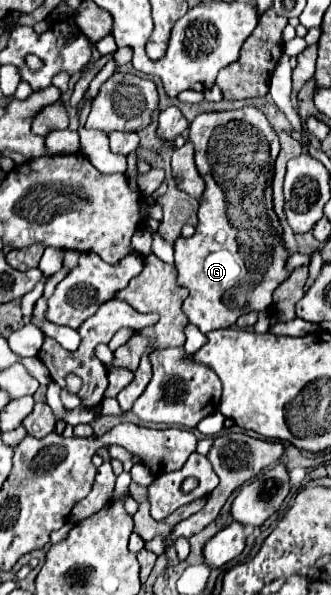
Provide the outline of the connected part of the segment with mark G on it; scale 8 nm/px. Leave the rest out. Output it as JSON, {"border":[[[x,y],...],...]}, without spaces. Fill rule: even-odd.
{"border":[[[242,108],[242,110],[232,110],[232,112],[208,112],[208,114],[200,114],[192,124],[190,124],[190,142],[194,144],[194,160],[196,160],[196,170],[198,174],[204,178],[204,194],[200,198],[200,206],[198,206],[198,224],[194,230],[194,236],[190,238],[178,238],[174,242],[174,264],[178,270],[178,284],[190,290],[190,296],[186,298],[182,309],[186,312],[186,316],[190,324],[197,326],[203,334],[208,334],[212,330],[218,328],[228,328],[236,322],[238,316],[248,314],[252,310],[262,312],[272,304],[272,292],[290,276],[290,272],[286,270],[286,262],[290,258],[290,252],[284,246],[282,240],[282,248],[280,248],[280,220],[274,212],[274,202],[272,202],[272,174],[274,174],[274,162],[276,156],[280,152],[280,140],[276,130],[270,126],[270,122],[266,120],[266,116],[256,110],[256,108]]]}

